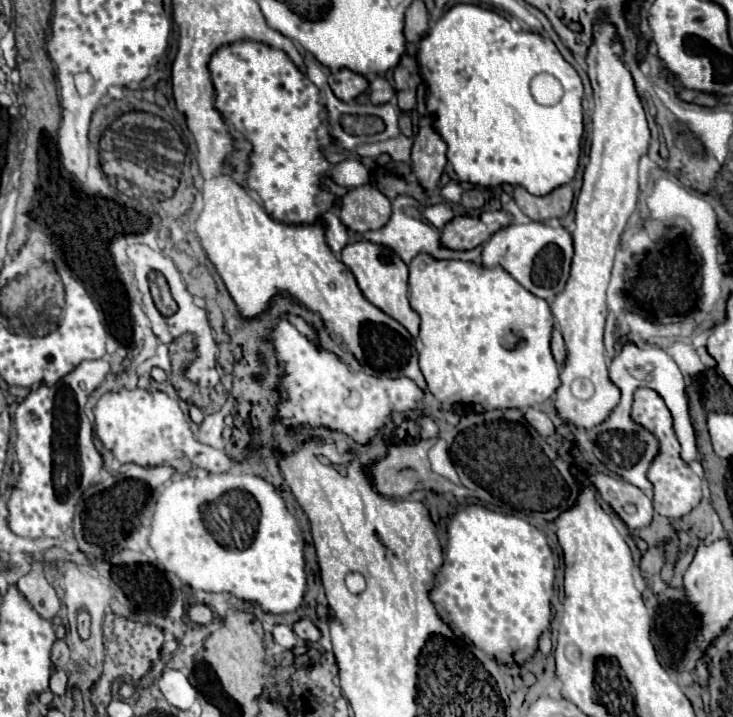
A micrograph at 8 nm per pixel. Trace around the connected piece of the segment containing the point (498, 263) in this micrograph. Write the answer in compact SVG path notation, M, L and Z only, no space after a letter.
M514 223L496 231L482 245L482 267L502 267L510 273L526 291L542 299L556 297L568 279L572 261L572 237L564 227L552 227L550 223Z

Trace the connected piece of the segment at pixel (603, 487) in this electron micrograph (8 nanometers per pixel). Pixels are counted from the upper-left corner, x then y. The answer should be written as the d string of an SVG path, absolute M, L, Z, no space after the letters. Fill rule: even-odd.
M588 473L586 479L596 487L596 493L614 509L630 531L650 525L654 513L652 499L648 499L638 487L616 475L604 473Z

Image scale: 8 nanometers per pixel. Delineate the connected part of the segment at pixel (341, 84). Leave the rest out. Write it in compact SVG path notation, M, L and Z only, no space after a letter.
M340 69L338 73L332 73L328 77L328 83L330 83L330 89L334 91L334 95L344 101L352 101L368 87L368 81L350 69Z

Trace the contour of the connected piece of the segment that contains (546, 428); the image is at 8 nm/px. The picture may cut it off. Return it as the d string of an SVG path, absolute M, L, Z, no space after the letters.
M528 409L528 411L524 413L524 417L528 419L528 423L530 423L542 437L550 437L550 435L556 433L554 423L552 423L552 419L550 419L546 413L542 413L542 411L538 411L538 409Z

